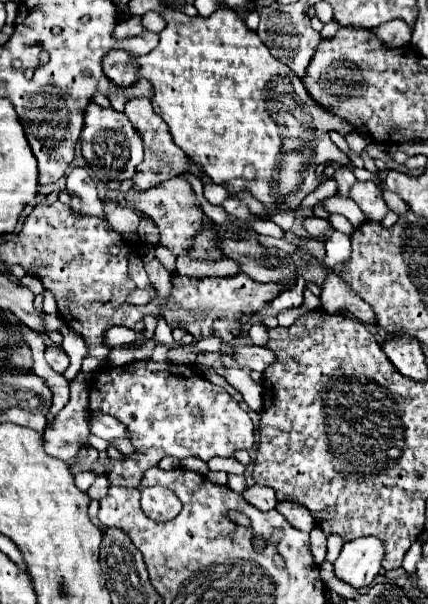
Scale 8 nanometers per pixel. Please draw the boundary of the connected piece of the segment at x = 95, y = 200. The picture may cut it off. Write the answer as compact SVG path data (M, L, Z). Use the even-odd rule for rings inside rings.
M72 167L66 177L66 191L72 195L72 209L82 215L96 215L106 219L104 201L98 197L94 179L88 173L88 167Z

